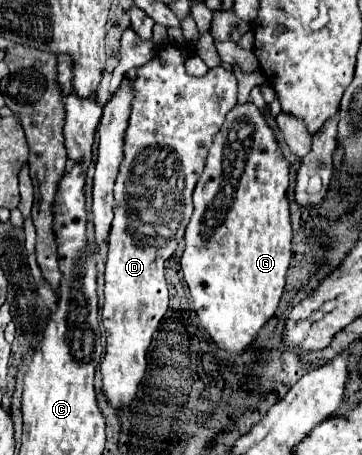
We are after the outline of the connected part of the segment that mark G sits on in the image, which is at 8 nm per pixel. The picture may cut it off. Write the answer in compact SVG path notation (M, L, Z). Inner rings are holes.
M252 102L236 106L216 134L206 170L194 188L194 214L186 226L186 248L180 258L194 310L212 342L230 356L244 354L260 328L274 316L292 258L292 224L288 210L288 162L278 148L272 128Z

